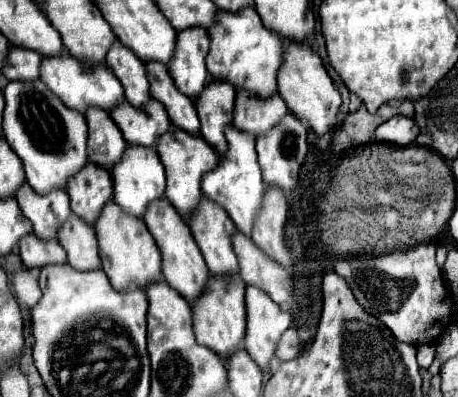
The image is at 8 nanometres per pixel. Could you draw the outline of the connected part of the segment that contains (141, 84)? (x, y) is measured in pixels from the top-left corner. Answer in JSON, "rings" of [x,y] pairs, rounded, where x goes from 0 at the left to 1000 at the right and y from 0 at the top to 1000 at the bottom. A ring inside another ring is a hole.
{"rings":[[[258,106],[236,131],[236,161],[249,191],[271,217],[275,252],[293,272],[310,277],[332,247],[314,161],[306,161],[306,151],[297,151],[297,141],[288,141],[288,131],[279,131],[279,121],[271,121]]]}

